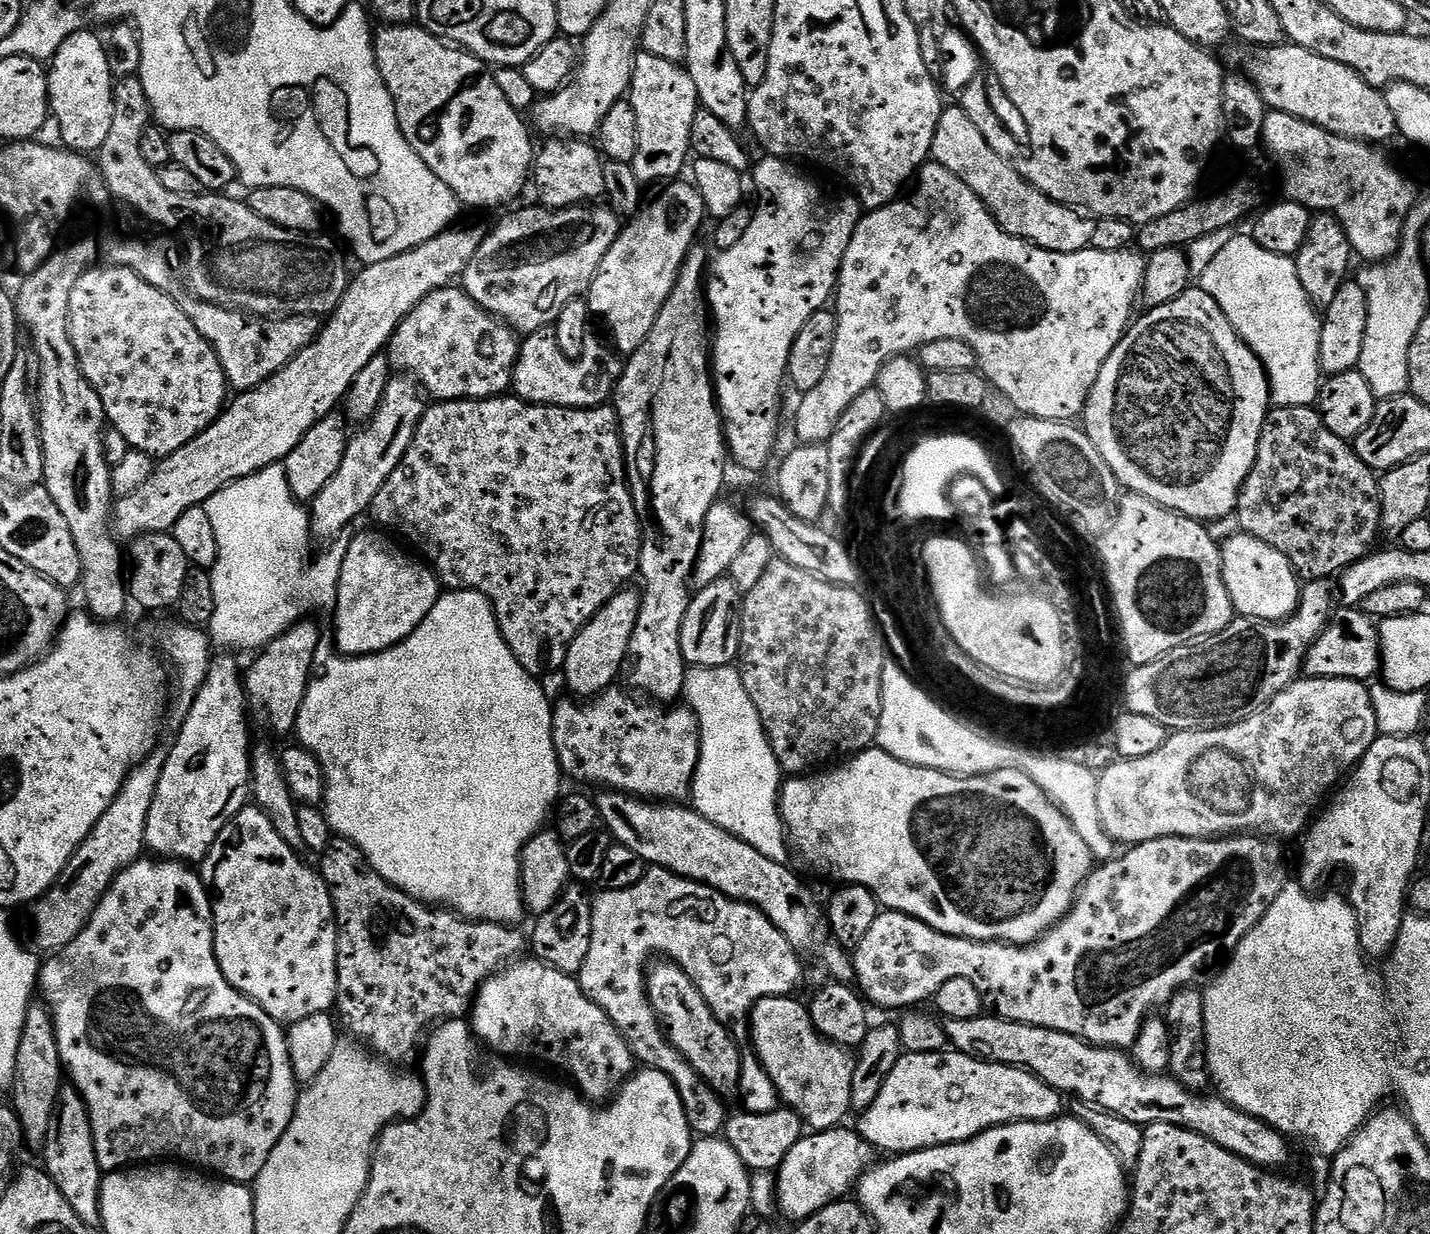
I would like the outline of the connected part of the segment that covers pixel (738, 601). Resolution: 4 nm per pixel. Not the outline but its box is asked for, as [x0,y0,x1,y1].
[680,578,742,668]

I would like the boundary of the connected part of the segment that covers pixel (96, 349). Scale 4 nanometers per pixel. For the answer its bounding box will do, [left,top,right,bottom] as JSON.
[69,266,229,458]

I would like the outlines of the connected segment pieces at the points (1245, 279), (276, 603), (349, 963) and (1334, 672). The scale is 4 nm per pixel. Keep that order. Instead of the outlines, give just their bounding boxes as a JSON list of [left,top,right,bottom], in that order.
[[1198,234,1322,408],[202,463,348,653],[318,838,526,1062],[1303,606,1381,682]]

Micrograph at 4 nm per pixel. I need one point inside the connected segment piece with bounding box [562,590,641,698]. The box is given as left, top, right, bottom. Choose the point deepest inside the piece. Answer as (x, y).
(599, 652)

